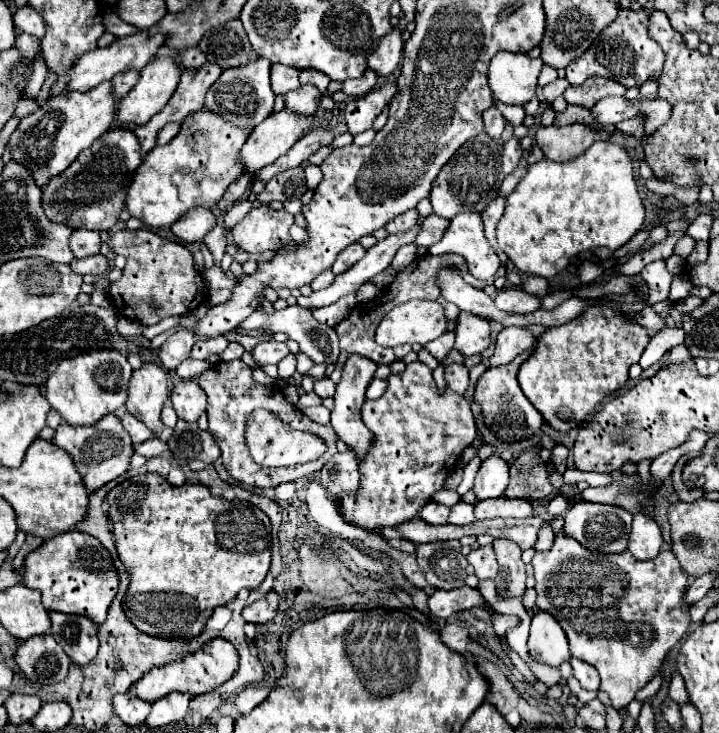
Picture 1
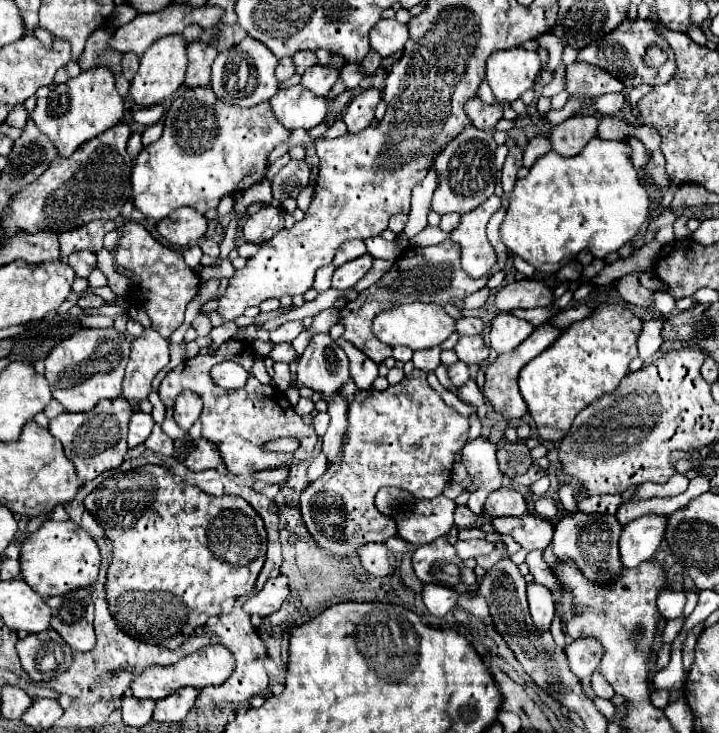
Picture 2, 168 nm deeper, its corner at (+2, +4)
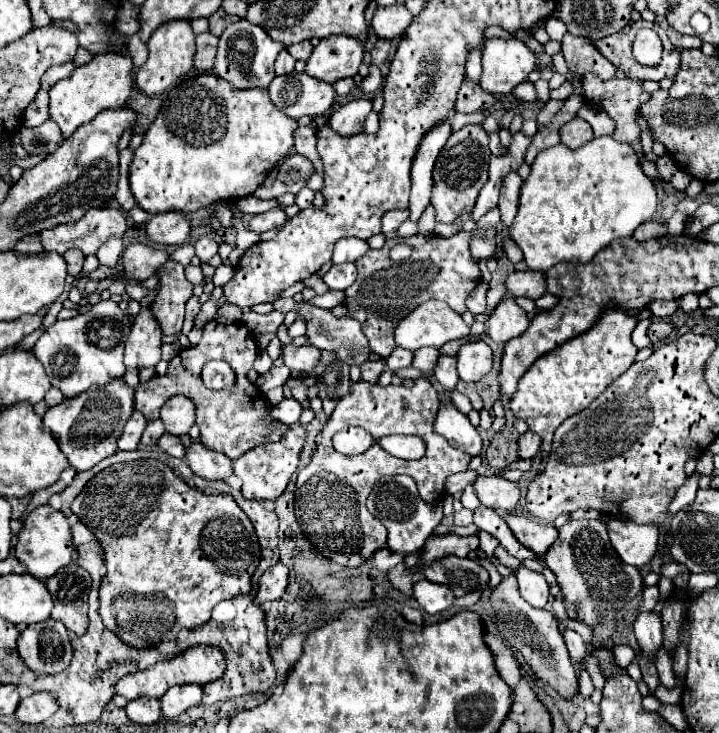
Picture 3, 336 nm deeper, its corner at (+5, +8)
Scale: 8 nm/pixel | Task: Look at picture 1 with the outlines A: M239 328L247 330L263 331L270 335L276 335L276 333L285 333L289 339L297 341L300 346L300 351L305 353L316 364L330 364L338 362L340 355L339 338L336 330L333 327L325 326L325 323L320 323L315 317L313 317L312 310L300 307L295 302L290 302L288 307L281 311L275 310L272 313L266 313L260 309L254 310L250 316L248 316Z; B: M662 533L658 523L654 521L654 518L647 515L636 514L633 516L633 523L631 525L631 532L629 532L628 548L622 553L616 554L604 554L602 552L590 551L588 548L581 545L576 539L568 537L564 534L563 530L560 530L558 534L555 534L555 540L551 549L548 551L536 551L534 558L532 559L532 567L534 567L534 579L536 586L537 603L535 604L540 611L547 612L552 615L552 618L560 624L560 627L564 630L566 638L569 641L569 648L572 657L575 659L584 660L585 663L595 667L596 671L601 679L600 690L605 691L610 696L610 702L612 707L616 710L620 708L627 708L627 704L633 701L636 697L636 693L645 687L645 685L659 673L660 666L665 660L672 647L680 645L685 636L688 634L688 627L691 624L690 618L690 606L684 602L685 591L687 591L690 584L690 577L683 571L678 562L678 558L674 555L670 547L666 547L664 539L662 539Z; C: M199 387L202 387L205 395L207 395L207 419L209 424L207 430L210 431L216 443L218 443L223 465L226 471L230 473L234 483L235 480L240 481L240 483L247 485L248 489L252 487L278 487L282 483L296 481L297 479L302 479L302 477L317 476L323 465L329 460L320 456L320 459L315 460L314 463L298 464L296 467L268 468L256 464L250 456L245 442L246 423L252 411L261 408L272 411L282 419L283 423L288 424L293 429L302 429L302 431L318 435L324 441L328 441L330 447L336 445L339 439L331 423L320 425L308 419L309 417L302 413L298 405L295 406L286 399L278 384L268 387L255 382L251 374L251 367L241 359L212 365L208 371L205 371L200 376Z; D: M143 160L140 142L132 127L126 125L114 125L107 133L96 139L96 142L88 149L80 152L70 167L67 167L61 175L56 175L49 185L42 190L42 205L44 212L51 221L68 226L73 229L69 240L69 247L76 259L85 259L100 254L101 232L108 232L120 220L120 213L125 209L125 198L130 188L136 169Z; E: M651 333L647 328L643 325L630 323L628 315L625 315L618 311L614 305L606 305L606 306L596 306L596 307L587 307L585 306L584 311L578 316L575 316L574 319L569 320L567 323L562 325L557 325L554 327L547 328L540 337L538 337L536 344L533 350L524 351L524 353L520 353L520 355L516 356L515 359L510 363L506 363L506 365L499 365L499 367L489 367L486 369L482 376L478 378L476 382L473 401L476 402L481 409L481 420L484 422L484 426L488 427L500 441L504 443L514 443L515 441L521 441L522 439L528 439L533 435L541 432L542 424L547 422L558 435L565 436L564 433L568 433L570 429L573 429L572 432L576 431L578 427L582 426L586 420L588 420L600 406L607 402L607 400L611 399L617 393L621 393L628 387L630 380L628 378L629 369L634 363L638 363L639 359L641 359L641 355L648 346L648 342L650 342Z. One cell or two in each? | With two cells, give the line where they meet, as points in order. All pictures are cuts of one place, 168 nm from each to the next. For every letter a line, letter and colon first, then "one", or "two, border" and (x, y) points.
A: one
B: two, border (665, 546), (656, 556), (647, 560), (639, 560), (627, 549)
C: one
D: two, border (73, 230), (84, 226), (94, 229), (99, 233)
E: two, border (532, 350), (518, 367), (516, 379), (522, 394), (545, 421)

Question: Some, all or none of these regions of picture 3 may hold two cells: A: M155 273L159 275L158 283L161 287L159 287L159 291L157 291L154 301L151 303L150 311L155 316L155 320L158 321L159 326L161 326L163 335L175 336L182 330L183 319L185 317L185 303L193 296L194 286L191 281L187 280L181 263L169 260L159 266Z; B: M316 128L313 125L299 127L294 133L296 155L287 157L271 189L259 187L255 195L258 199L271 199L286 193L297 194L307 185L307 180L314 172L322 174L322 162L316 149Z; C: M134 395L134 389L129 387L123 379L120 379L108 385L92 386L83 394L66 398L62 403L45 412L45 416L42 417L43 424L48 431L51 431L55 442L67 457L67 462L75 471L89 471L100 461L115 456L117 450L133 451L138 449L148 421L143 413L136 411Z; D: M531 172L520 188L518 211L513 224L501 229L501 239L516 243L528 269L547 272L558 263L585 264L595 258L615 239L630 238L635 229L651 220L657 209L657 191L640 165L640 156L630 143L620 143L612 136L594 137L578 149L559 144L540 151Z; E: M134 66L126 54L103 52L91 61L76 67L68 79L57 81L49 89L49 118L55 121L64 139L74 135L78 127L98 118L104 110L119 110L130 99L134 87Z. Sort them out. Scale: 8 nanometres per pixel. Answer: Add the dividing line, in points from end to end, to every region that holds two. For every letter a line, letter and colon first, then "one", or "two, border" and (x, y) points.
A: one
B: two, border (297, 154), (302, 154), (315, 171)
C: two, border (135, 411), (130, 415), (122, 428), (117, 442), (118, 449)
D: one
E: one

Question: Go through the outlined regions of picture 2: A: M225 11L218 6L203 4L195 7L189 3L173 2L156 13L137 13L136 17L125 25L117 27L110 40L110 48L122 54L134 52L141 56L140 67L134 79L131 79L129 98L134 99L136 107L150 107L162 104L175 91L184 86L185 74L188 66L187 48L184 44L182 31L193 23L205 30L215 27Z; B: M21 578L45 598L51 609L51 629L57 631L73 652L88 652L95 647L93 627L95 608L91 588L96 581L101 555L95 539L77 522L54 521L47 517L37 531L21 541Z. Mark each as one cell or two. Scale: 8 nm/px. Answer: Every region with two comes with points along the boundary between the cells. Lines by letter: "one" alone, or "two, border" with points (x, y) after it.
A: two, border (181, 34), (167, 34), (158, 38), (141, 56)
B: two, border (89, 589), (81, 587), (64, 594), (45, 598)

